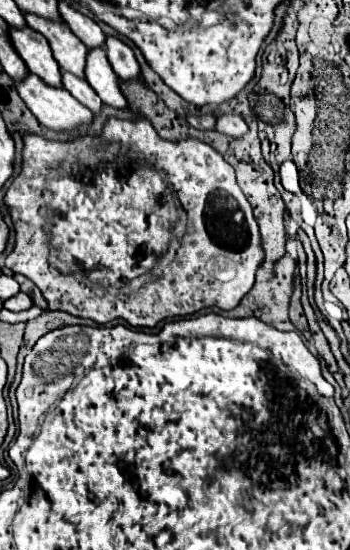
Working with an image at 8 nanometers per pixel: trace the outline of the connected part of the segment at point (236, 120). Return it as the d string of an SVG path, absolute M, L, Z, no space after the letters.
M220 115L216 123L216 131L234 139L240 139L248 133L248 125L240 115Z

